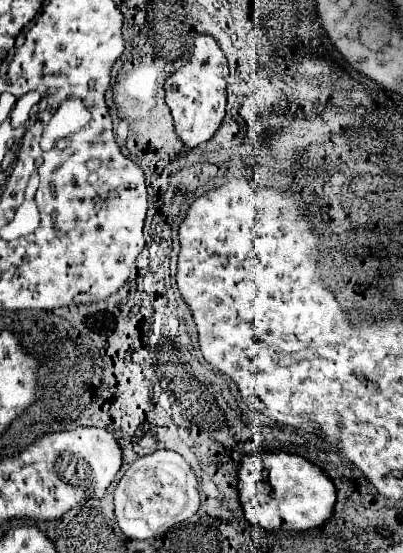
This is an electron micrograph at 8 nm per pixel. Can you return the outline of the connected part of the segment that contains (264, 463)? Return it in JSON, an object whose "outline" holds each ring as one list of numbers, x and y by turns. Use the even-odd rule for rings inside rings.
{"outline":[[282,451,244,457,238,469,238,491,246,517,266,531,312,531,332,519,336,505,336,487,322,469]]}

